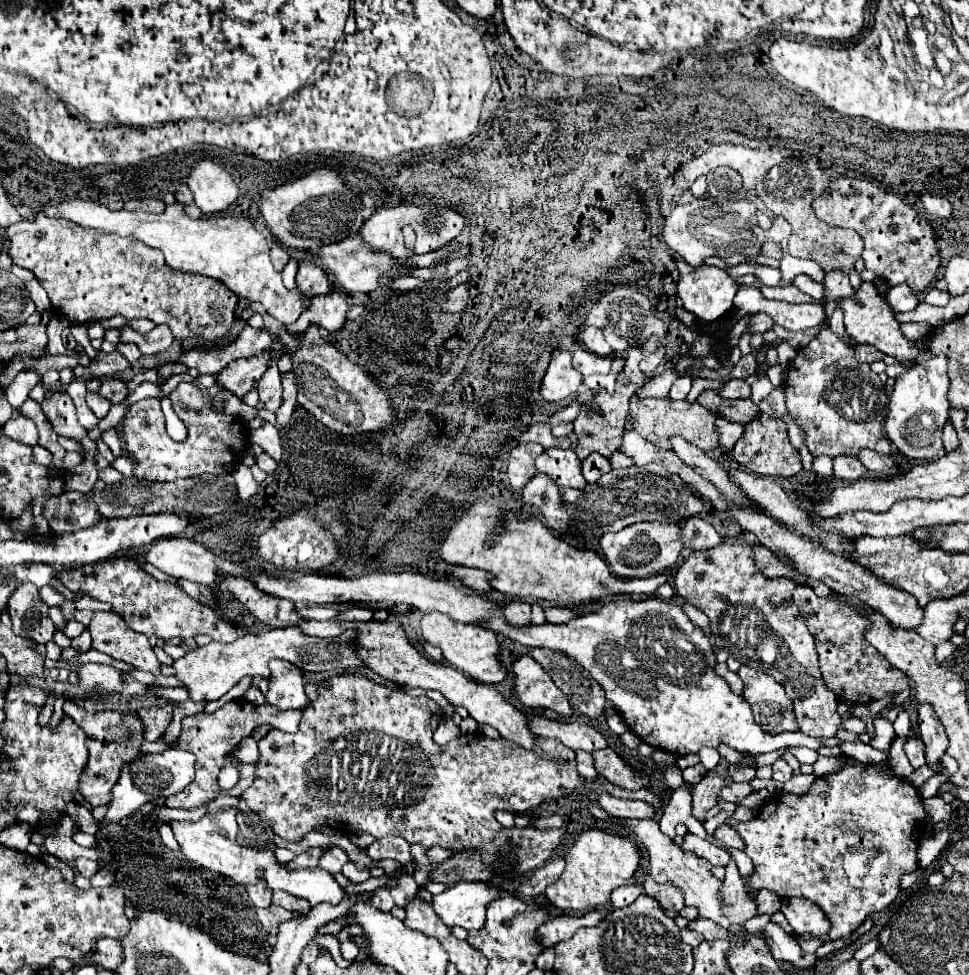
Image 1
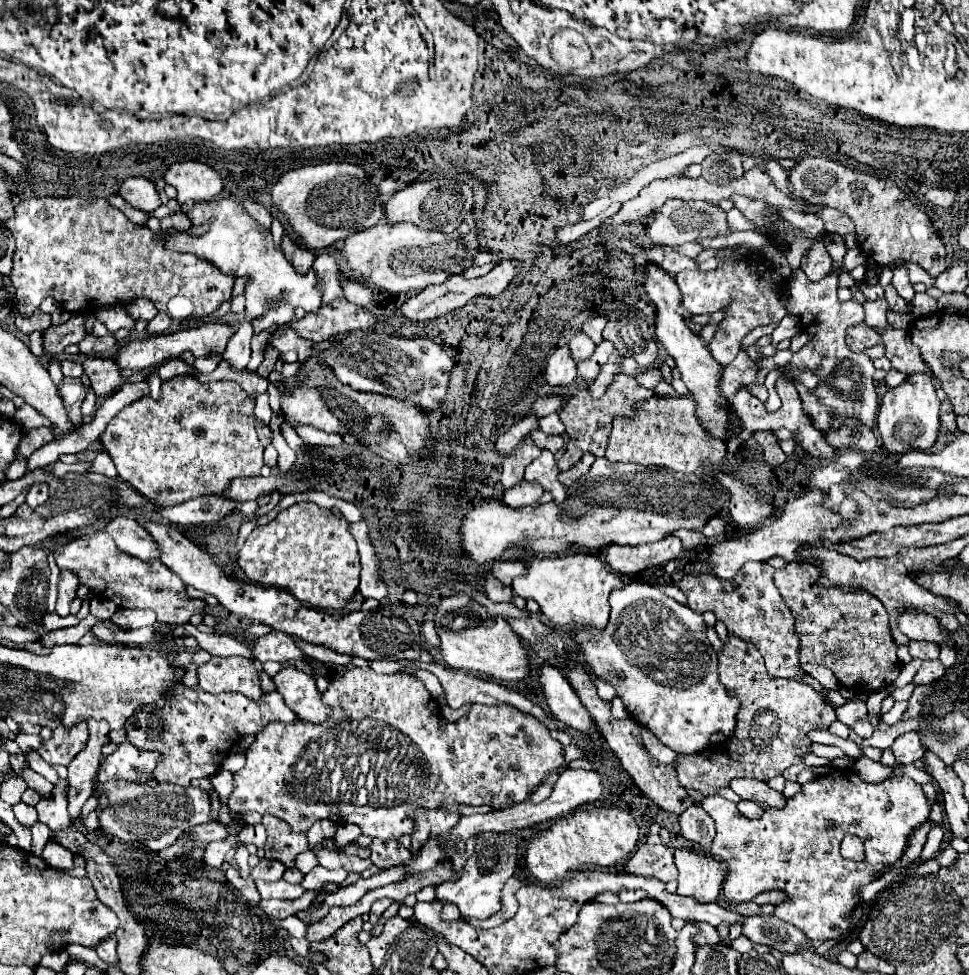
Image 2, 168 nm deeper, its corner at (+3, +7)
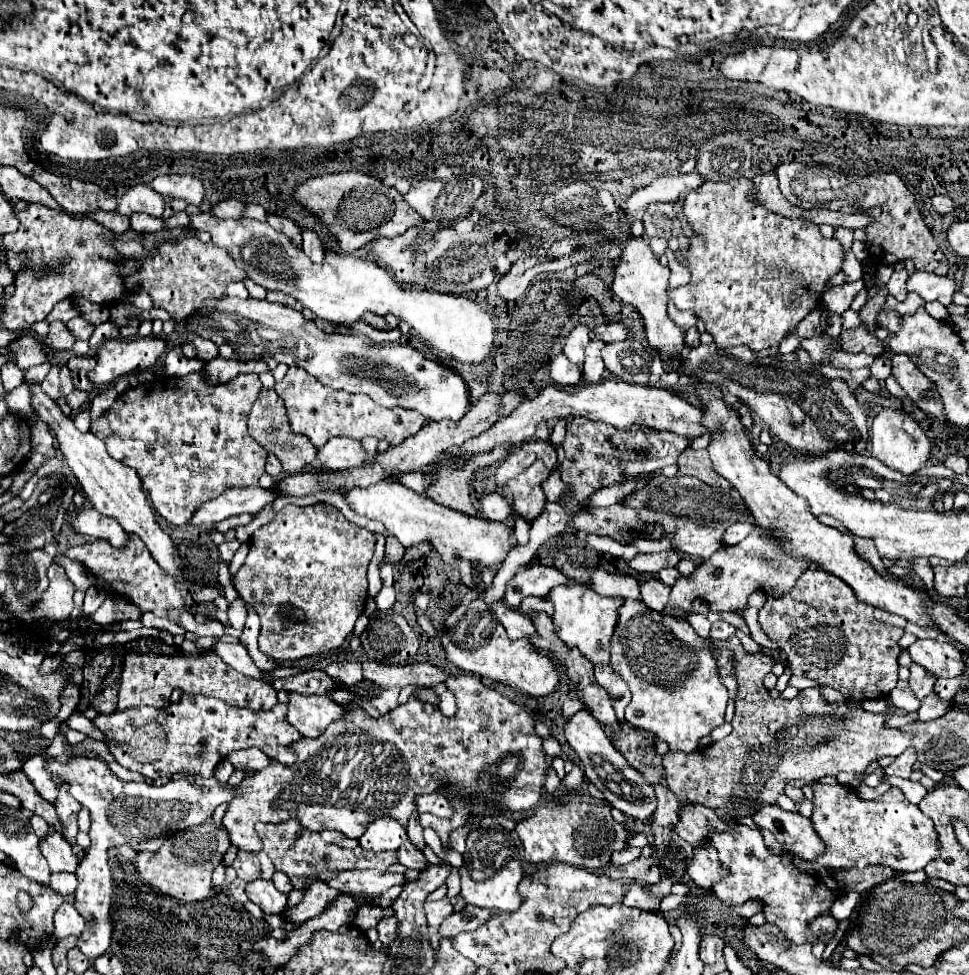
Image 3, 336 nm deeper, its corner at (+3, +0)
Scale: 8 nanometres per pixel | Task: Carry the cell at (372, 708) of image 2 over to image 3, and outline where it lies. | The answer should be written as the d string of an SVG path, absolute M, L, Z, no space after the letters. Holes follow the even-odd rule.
M449 677L445 685L457 697L457 713L451 719L443 717L437 705L419 701L415 697L409 697L405 705L395 707L391 713L379 719L373 719L371 715L367 715L367 711L357 707L347 711L343 719L331 723L327 731L317 739L303 737L299 743L295 743L295 765L289 767L281 765L279 761L271 761L267 769L257 771L253 777L247 777L239 785L241 795L229 803L229 809L223 817L223 825L229 831L231 843L237 849L257 853L262 850L262 842L257 840L255 823L281 823L289 817L301 821L301 825L309 831L319 833L325 829L335 829L351 839L361 837L367 829L367 823L379 817L393 817L401 825L407 825L407 819L415 809L413 801L417 793L437 793L445 781L469 789L473 783L477 783L479 771L483 767L497 765L509 753L523 753L523 763L517 769L515 777L505 785L505 797L499 807L505 807L509 811L525 811L537 807L549 763L541 747L541 737L535 733L533 717L521 705L485 687L477 677Z

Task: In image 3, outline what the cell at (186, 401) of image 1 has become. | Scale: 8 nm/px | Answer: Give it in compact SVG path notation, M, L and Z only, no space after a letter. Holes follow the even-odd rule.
M201 371L185 377L163 377L121 393L105 415L91 423L91 433L105 441L111 457L139 473L143 489L149 493L155 511L163 519L173 525L185 525L201 503L215 499L231 487L259 485L259 477L265 473L267 451L247 431L247 415L259 391L261 381L257 375L239 373L231 381L219 385L205 385Z

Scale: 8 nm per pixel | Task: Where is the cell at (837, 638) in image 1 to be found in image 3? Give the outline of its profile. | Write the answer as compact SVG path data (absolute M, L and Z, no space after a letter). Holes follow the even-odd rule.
M819 569L803 571L791 593L779 599L767 599L767 603L759 611L759 625L763 633L787 653L793 675L813 679L819 685L829 685L837 689L845 699L883 699L897 685L897 657L901 653L897 641L905 631L901 627L877 621L873 617L873 607L857 601L851 587L835 575L827 575Z

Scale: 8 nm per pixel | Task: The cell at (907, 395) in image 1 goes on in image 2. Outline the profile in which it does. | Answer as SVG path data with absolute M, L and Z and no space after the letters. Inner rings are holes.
M923 372L907 376L899 386L889 388L877 412L877 428L883 446L891 454L905 454L909 450L929 450L939 436L939 398L933 378Z

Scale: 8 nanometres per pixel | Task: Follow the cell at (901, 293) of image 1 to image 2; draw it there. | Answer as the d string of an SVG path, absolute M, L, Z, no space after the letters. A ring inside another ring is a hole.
M897 268L897 270L895 270L891 284L895 286L895 290L897 290L897 294L899 294L901 298L905 298L907 302L913 300L915 290L913 290L913 286L911 286L911 282L909 282L909 276L907 276L907 270L905 270L905 268Z

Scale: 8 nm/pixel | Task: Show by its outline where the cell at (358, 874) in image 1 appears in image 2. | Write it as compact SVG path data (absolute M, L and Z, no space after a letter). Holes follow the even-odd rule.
M317 866L315 870L311 870L311 872L305 876L305 880L301 882L301 886L305 886L307 890L309 890L309 888L315 890L315 888L321 886L323 882L337 882L337 884L341 884L345 878L347 878L347 874L343 872L343 868L339 868L339 870L325 870L325 868Z

